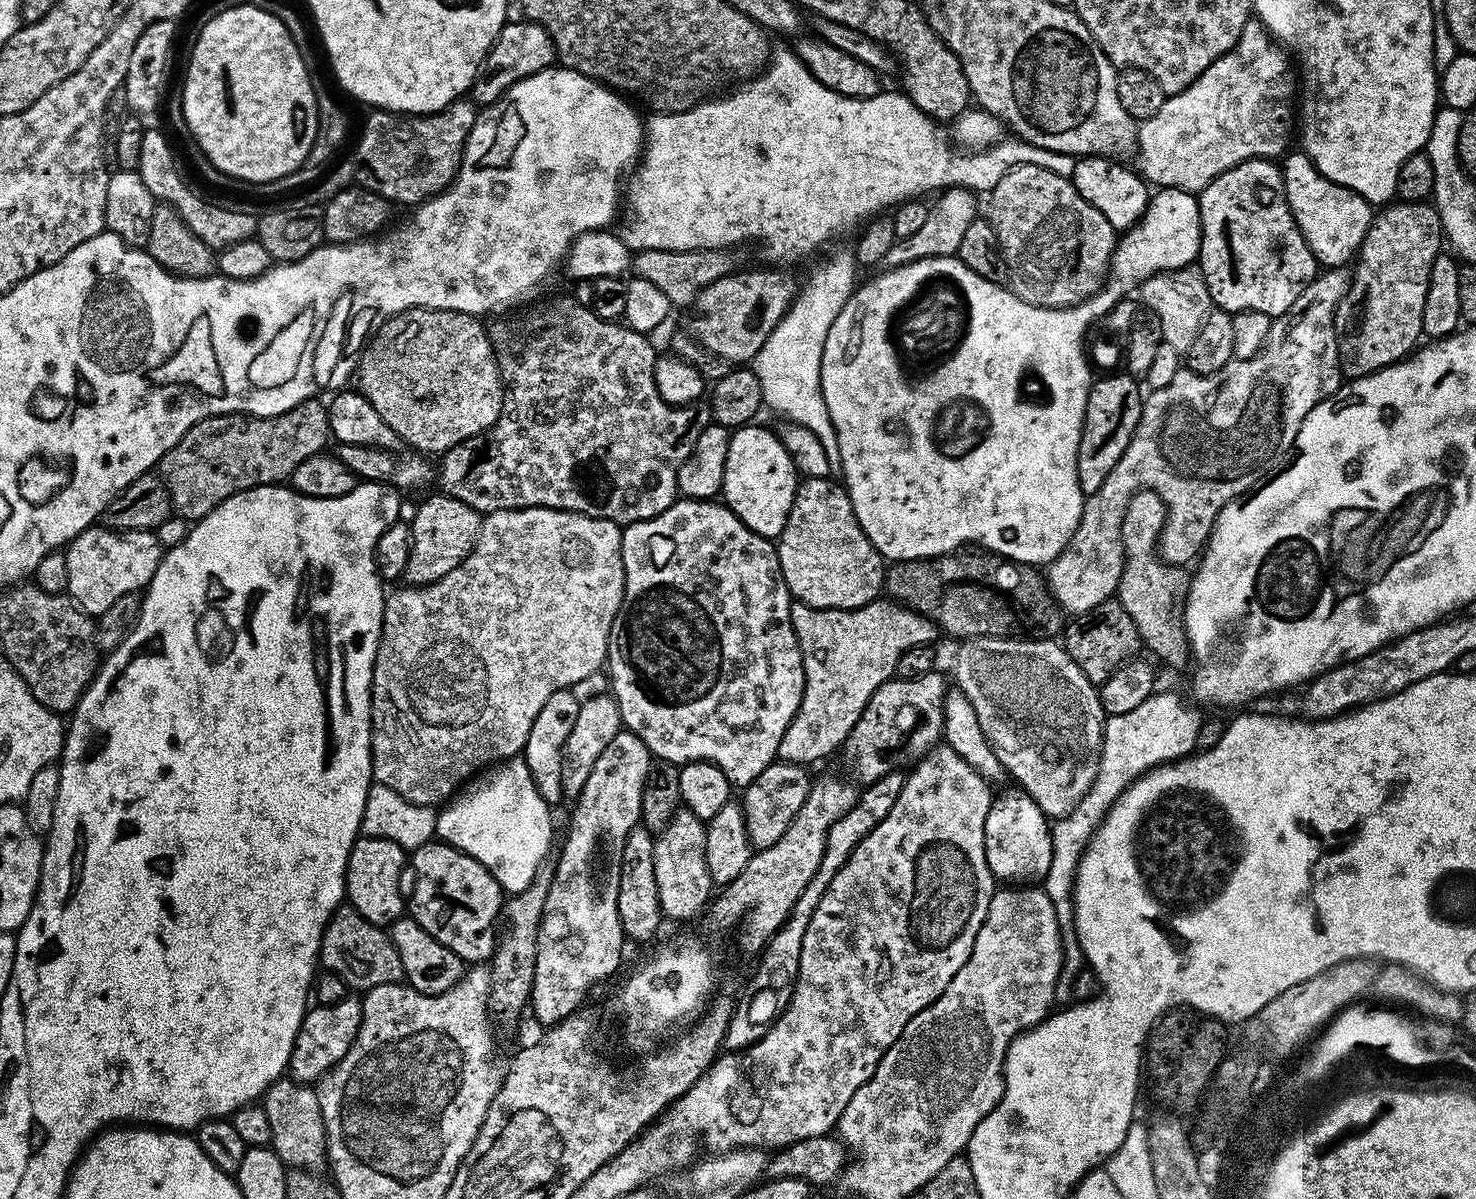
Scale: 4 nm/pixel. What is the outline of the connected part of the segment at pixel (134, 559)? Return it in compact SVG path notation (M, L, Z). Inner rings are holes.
M90 527L79 532L64 552L68 575L67 595L89 616L103 617L114 602L125 599L126 594L147 587L163 553L155 533L151 531Z

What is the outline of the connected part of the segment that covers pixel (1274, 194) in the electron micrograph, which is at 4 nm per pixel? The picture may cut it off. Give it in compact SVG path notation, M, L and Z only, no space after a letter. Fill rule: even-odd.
M1275 159L1244 160L1226 170L1198 193L1200 202L1200 255L1198 267L1204 275L1213 305L1224 312L1261 312L1277 317L1288 312L1304 287L1318 274L1314 254L1292 216L1284 193L1284 170Z

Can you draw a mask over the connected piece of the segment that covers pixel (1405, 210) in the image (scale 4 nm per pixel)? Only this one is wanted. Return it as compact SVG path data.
M1392 202L1381 207L1373 215L1372 225L1369 226L1366 238L1360 244L1358 259L1355 261L1356 268L1354 267L1352 272L1352 285L1349 286L1348 293L1340 300L1340 305L1336 308L1336 335L1340 337L1340 371L1345 377L1367 376L1369 372L1389 368L1399 360L1405 359L1421 343L1424 336L1422 310L1426 310L1426 290L1430 282L1430 266L1434 262L1434 258L1441 255L1440 240L1442 244L1443 236L1444 227L1440 225L1440 215L1437 214L1435 207L1428 202Z

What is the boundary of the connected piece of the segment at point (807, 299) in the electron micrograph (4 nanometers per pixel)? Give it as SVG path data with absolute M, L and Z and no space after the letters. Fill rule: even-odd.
M851 255L836 256L832 264L822 265L812 276L812 296L797 295L788 307L788 313L784 315L782 326L775 328L770 338L766 338L754 361L754 371L762 386L764 404L772 407L778 415L785 416L785 421L814 434L833 466L840 463L840 451L830 410L826 410L824 395L820 392L822 354L826 346L826 334L830 334L834 318L838 318L842 306L852 297L857 287L856 271L858 268Z

